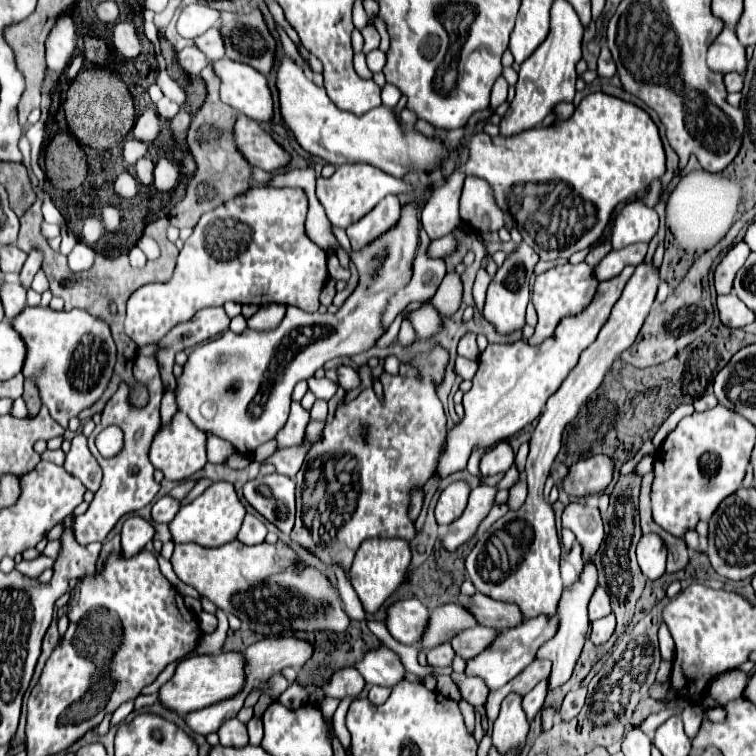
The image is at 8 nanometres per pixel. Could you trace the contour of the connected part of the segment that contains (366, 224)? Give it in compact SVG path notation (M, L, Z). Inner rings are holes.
M387 195L369 215L365 215L365 219L361 219L361 223L353 223L353 227L349 227L347 237L351 241L351 249L361 249L365 243L371 243L377 235L393 227L393 223L397 223L399 211L399 199L395 195Z

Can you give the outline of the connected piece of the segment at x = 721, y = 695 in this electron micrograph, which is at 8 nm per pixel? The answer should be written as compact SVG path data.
M727 671L719 677L715 677L709 685L707 685L707 695L717 699L721 705L727 703L729 699L739 699L743 697L743 691L745 691L745 685L747 685L747 673L743 671Z

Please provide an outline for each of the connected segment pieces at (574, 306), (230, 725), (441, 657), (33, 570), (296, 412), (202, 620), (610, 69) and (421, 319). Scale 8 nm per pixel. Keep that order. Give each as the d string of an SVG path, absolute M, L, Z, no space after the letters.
M583 261L577 265L573 265L573 263L557 265L541 275L537 275L535 287L533 287L533 305L535 305L539 321L537 321L535 333L529 337L531 345L537 345L543 339L547 339L547 335L555 331L557 323L565 315L575 315L577 311L581 311L581 307L585 307L585 303L589 303L589 299L593 297L593 291L597 289L597 279L591 275L591 271L593 271L593 267L589 267Z
M229 719L225 721L219 731L219 741L221 745L225 747L243 747L249 743L249 737L247 737L247 727L239 721L239 719Z
M441 643L427 651L427 663L433 667L451 667L453 657L455 657L455 651L449 643Z
M39 555L39 557L37 557L37 559L33 559L33 561L21 561L15 569L17 569L17 571L21 571L23 575L27 575L27 577L37 577L41 571L51 569L51 567L53 567L53 563L55 563L55 559L45 557L45 555Z
M293 401L291 403L291 415L289 415L287 423L283 425L283 429L275 437L277 449L301 445L305 441L305 429L307 429L309 418L310 413L301 407L301 403Z
M201 611L201 613L197 615L197 619L199 619L199 625L201 625L203 633L213 633L213 631L217 629L217 619L215 619L215 615L211 615L211 613L207 613L207 611Z
M601 49L601 53L599 53L597 75L599 75L599 77L613 77L613 75L615 75L615 63L613 63L611 53L609 53L607 49Z
M423 305L421 309L409 313L409 319L417 331L419 339L429 339L441 329L441 317L431 305Z

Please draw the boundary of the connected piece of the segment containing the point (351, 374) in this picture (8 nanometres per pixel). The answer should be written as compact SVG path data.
M337 367L337 381L345 391L353 391L359 387L359 375L351 367Z

